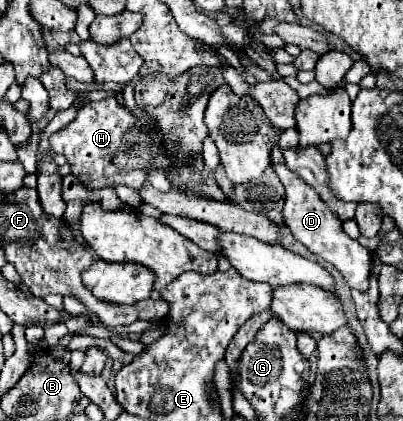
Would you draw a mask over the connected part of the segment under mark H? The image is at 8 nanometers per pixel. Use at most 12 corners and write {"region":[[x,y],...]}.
{"region":[[117,98],[85,102],[51,134],[85,188],[141,188],[143,170],[113,162],[137,118]]}

